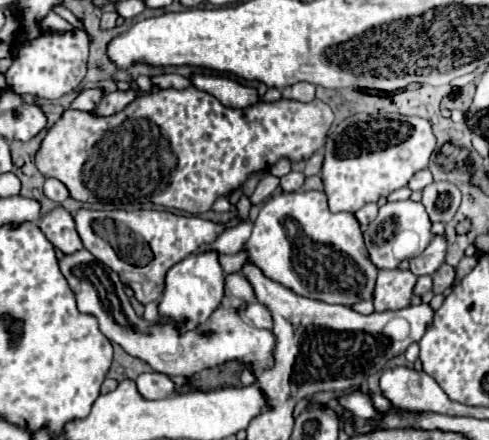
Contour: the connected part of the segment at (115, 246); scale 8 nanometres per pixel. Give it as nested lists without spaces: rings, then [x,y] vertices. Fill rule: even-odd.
[[[79,209],[75,215],[75,223],[77,223],[77,233],[85,245],[85,249],[89,253],[93,253],[101,263],[109,265],[125,285],[129,285],[137,297],[137,301],[141,305],[147,305],[151,301],[157,301],[163,295],[163,279],[167,275],[167,271],[179,263],[181,259],[185,259],[187,255],[191,255],[193,251],[197,251],[201,245],[205,243],[213,243],[227,227],[231,227],[233,223],[227,225],[217,225],[211,223],[207,219],[201,217],[185,217],[185,215],[173,215],[169,211],[89,211],[89,209]],[[149,259],[147,265],[133,265]]]

